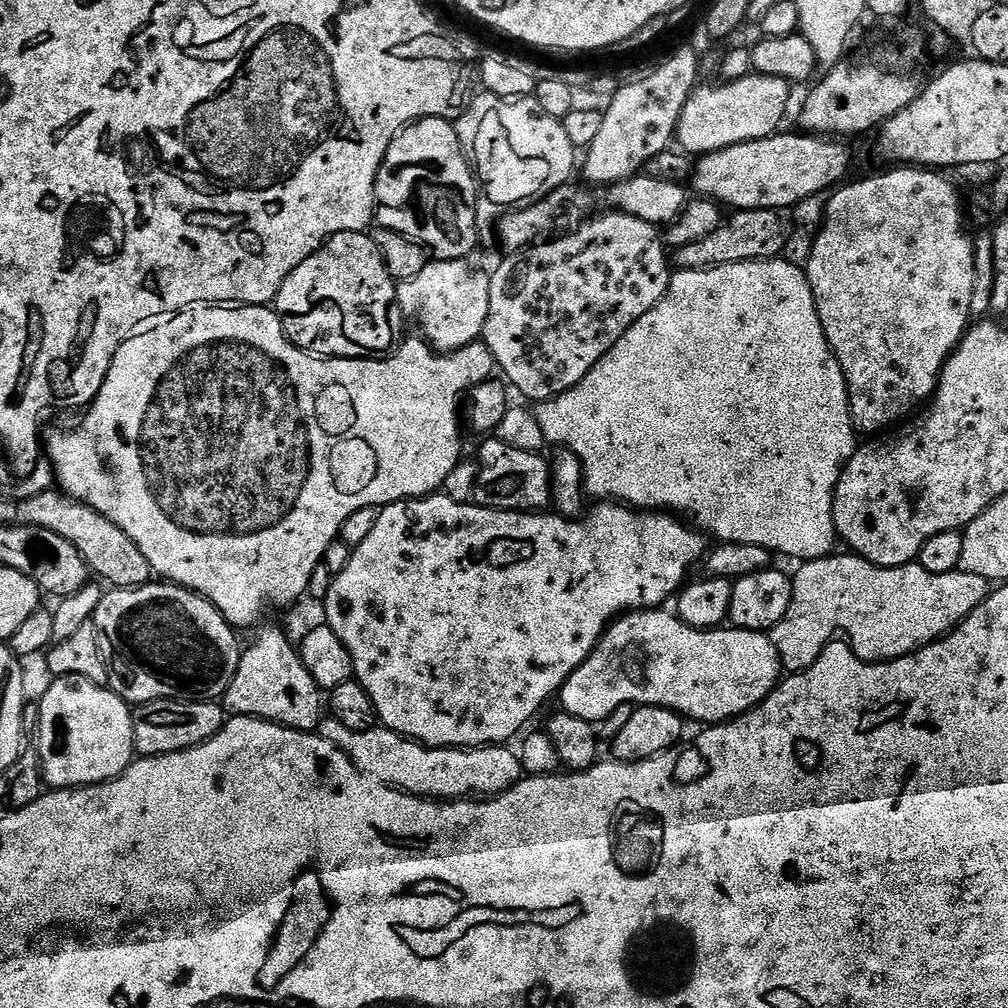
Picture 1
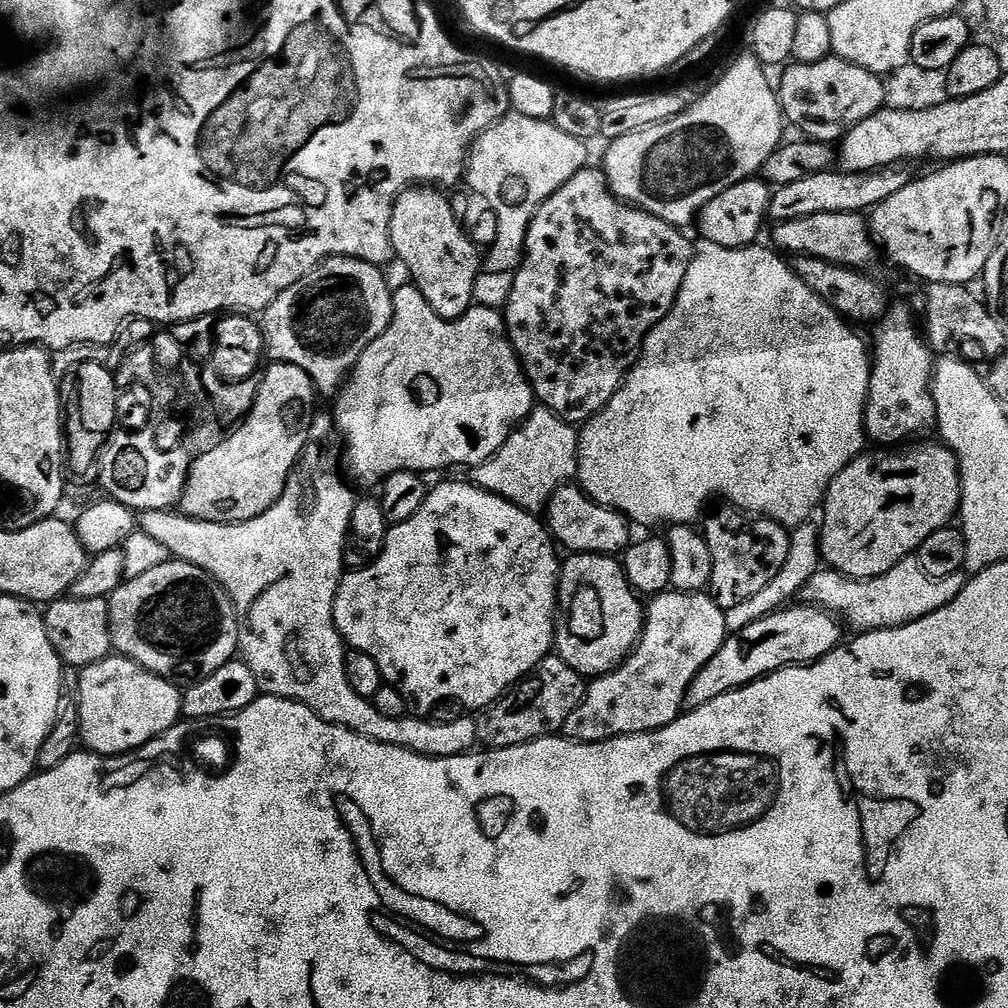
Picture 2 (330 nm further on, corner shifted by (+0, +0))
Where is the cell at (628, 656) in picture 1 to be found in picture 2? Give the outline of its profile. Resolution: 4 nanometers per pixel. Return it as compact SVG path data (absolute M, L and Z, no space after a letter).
M581 552L579 554L572 554L563 561L560 569L560 587L558 589L558 615L556 618L556 643L554 645L555 651L558 655L566 661L570 666L574 666L574 670L578 670L581 676L585 678L595 678L597 676L604 676L607 672L612 672L619 668L624 660L632 655L636 645L640 641L640 637L644 631L645 621L645 605L640 600L641 597L628 585L628 579L624 573L624 565L615 555L599 556L598 554L590 554L589 552Z

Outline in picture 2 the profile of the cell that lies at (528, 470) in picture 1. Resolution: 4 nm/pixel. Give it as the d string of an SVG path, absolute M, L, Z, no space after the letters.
M572 482L564 484L548 499L547 516L546 527L554 537L555 543L569 548L567 551L572 554L581 552L599 556L620 554L634 540L634 535L632 536L634 528L628 517L612 508L594 502L584 493L583 488Z

